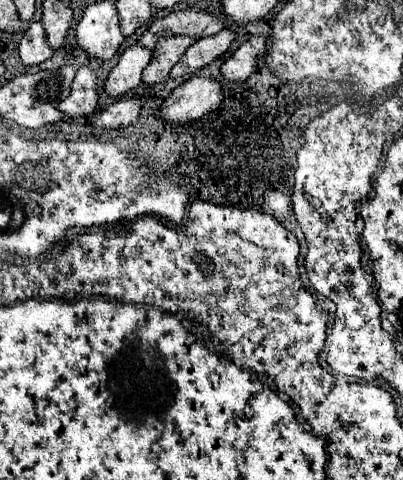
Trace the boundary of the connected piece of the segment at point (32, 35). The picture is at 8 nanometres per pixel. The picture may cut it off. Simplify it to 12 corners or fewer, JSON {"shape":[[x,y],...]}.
{"shape":[[32,22],[18,52],[26,66],[54,54],[44,26]]}

